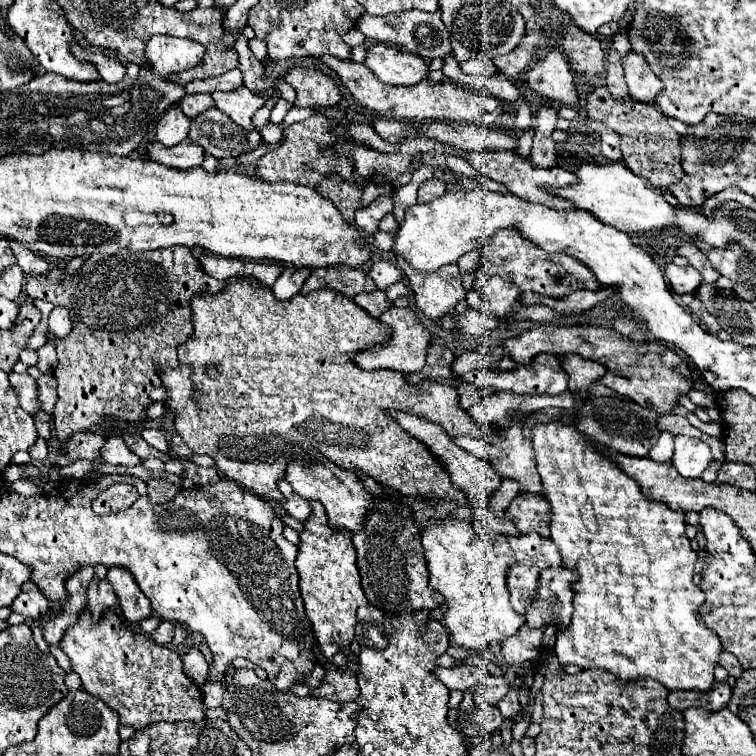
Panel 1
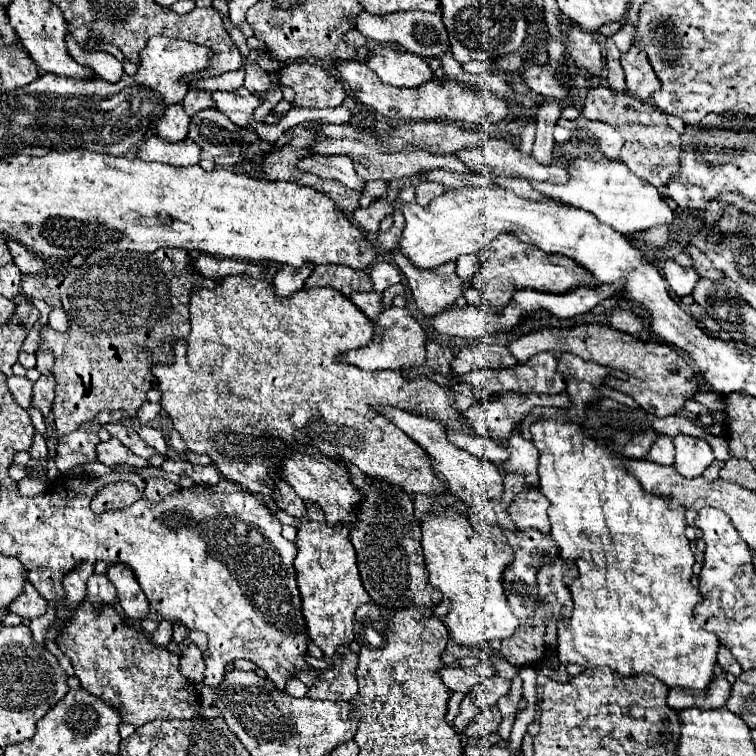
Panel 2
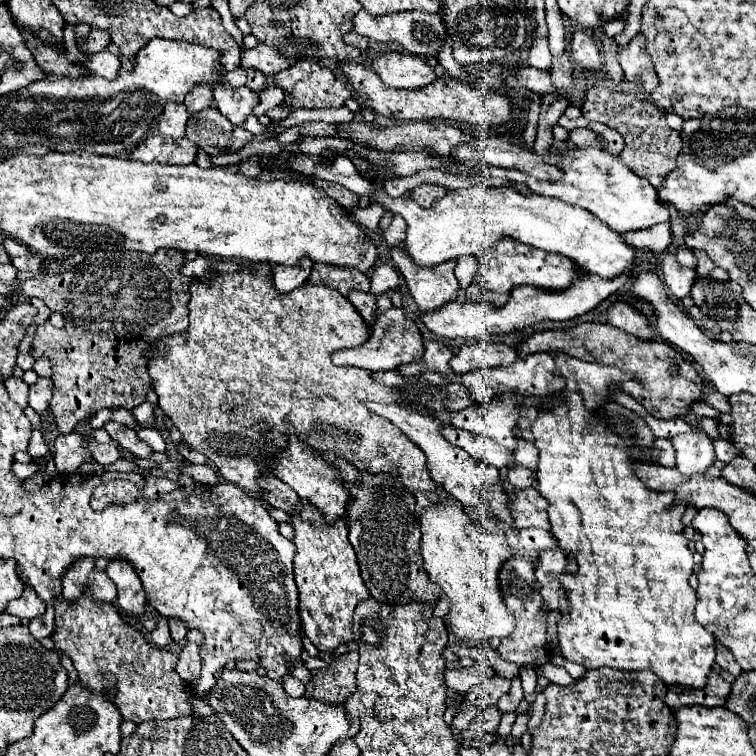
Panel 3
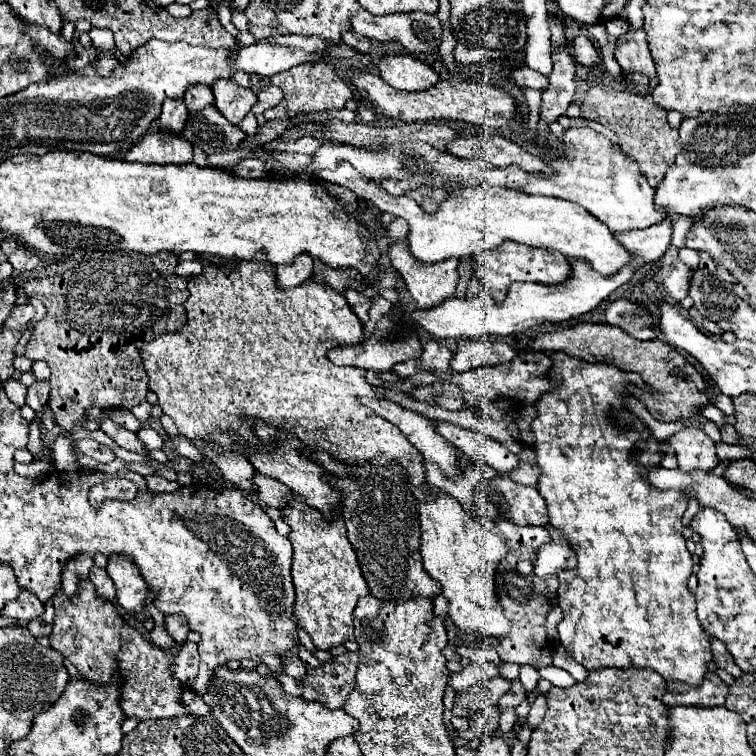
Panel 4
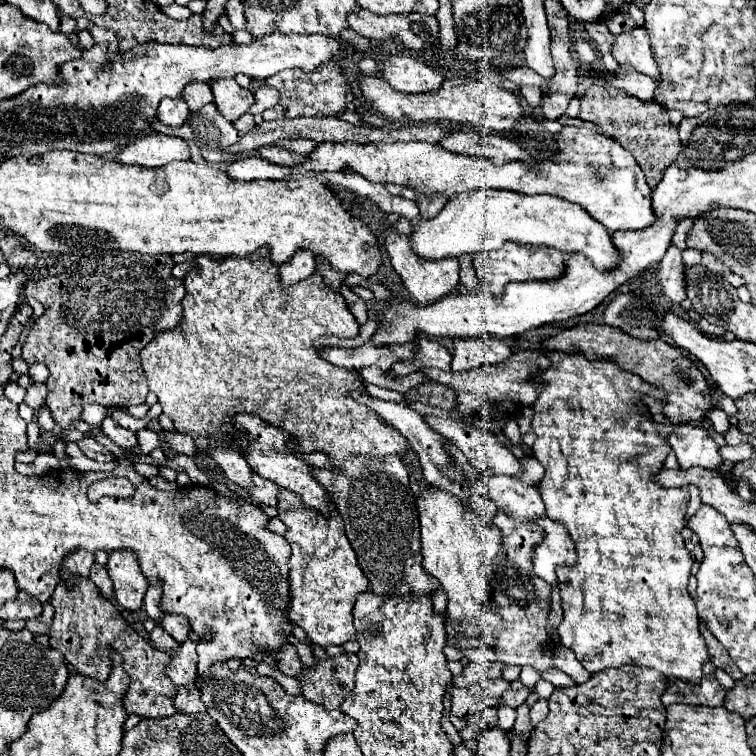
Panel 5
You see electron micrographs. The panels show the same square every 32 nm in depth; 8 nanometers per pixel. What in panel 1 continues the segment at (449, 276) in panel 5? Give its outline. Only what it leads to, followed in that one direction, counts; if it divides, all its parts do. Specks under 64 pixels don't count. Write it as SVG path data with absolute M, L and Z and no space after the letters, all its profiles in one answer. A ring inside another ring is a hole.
M398 260L398 268L408 276L410 288L416 296L416 306L430 320L442 320L454 312L460 300L466 300L458 264L448 264L432 274L416 272L406 260Z

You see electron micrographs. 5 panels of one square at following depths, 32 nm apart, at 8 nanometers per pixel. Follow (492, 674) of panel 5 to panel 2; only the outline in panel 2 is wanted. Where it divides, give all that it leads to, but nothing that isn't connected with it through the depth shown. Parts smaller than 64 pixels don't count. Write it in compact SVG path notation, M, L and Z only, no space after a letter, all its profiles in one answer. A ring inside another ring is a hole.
M464 666L442 668L438 674L450 690L462 692L462 694L466 694L474 684L478 684L482 680L482 668L480 670L478 668L464 668Z

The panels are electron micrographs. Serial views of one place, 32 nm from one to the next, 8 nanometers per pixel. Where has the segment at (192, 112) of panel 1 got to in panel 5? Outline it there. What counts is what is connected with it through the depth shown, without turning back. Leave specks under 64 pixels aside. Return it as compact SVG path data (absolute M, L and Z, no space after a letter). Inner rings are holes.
M192 82L188 84L188 88L184 90L184 102L188 104L190 112L196 112L198 108L202 108L204 104L214 102L214 94L210 90L208 84L200 84L200 82Z

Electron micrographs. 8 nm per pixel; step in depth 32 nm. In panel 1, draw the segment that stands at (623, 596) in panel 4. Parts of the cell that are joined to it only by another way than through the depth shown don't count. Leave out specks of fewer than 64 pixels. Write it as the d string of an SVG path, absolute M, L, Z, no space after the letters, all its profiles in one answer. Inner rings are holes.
M572 354L572 356L566 356L562 358L562 368L566 368L566 374L570 376L570 382L568 382L568 390L578 390L580 392L580 398L578 398L578 406L582 404L582 400L588 396L586 390L590 386L590 382L598 380L602 374L604 374L604 366L600 362L594 362L594 360L586 360L578 354ZM536 424L532 428L532 444L544 496L550 502L552 512L550 538L560 550L564 568L576 570L580 576L574 584L572 622L564 632L556 634L554 654L560 664L578 664L582 669L604 668L622 682L654 678L670 692L710 692L722 644L698 614L704 592L700 592L700 586L692 580L698 552L692 550L690 540L684 534L684 514L672 512L662 502L644 498L640 486L612 460L598 454L572 424Z

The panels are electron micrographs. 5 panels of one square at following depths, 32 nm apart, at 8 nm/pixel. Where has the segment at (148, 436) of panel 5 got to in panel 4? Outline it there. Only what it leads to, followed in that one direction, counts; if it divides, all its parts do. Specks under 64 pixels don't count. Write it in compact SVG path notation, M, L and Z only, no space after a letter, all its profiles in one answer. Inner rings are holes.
M140 428L137 435L148 450L162 450L164 448L164 440L160 438L160 434L154 428Z

